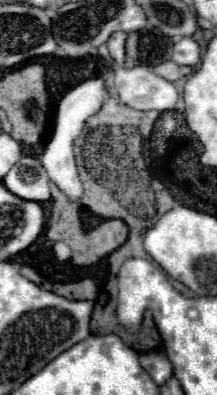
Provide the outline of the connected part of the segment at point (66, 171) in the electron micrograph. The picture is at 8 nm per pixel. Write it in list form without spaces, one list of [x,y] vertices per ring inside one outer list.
[[[94,77],[94,79],[88,79],[84,83],[80,83],[78,87],[70,89],[64,99],[58,103],[56,107],[56,121],[54,121],[54,127],[52,127],[52,135],[44,147],[44,153],[42,153],[42,165],[50,177],[50,181],[70,199],[70,201],[78,201],[84,193],[84,187],[82,187],[82,181],[78,177],[78,169],[76,169],[76,159],[74,159],[74,139],[80,135],[86,119],[94,113],[100,111],[102,103],[106,99],[106,85],[104,85],[104,79],[102,77]]]

